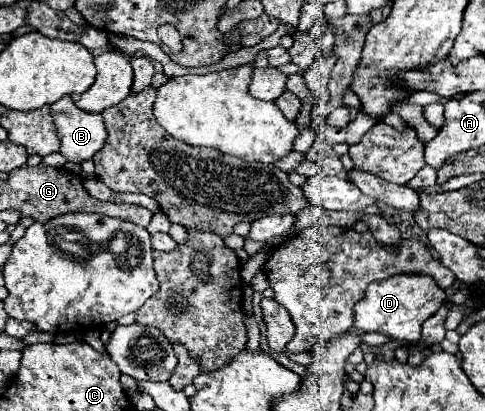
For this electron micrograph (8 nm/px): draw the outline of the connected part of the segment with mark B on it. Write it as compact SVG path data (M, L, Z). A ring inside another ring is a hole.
M61 97L51 105L51 115L67 161L81 163L103 147L107 131L99 113L83 113L71 97Z

